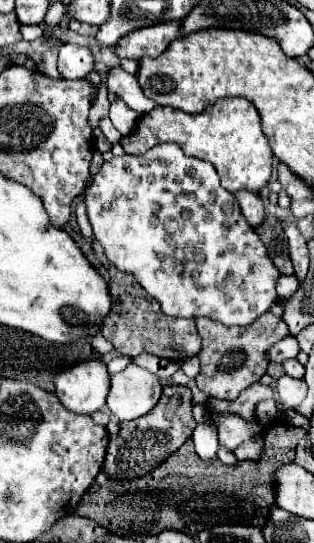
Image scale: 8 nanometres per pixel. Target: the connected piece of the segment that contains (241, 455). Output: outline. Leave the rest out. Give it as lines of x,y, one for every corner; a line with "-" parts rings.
256,437
256,439
248,439
246,443
242,443
240,447
234,449
234,455
238,461
246,461
246,459
252,459
252,461
258,461
260,459
260,449
262,449
262,437

